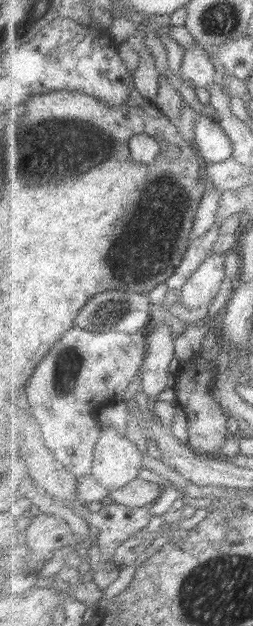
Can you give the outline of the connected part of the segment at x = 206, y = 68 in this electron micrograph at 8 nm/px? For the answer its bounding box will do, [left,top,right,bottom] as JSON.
[178,43,221,88]

